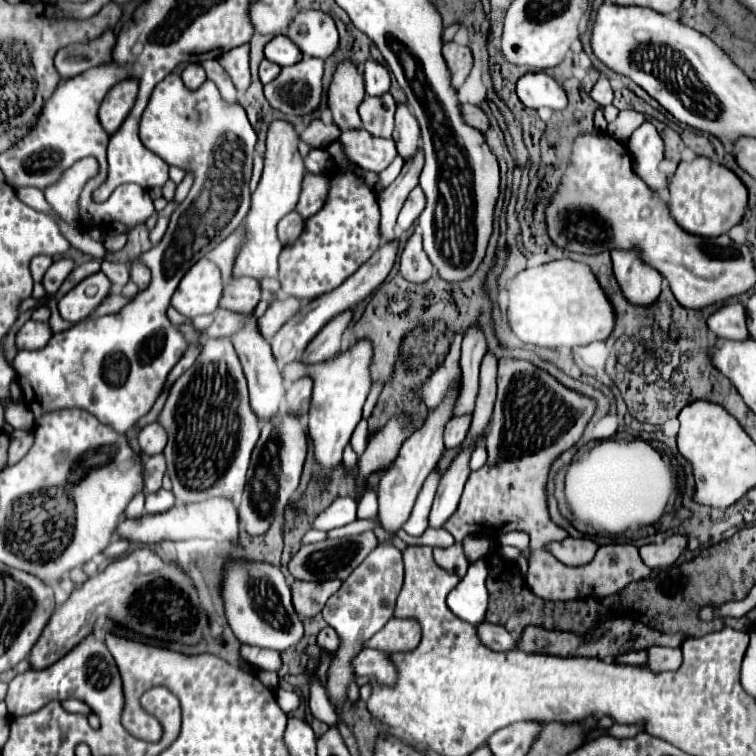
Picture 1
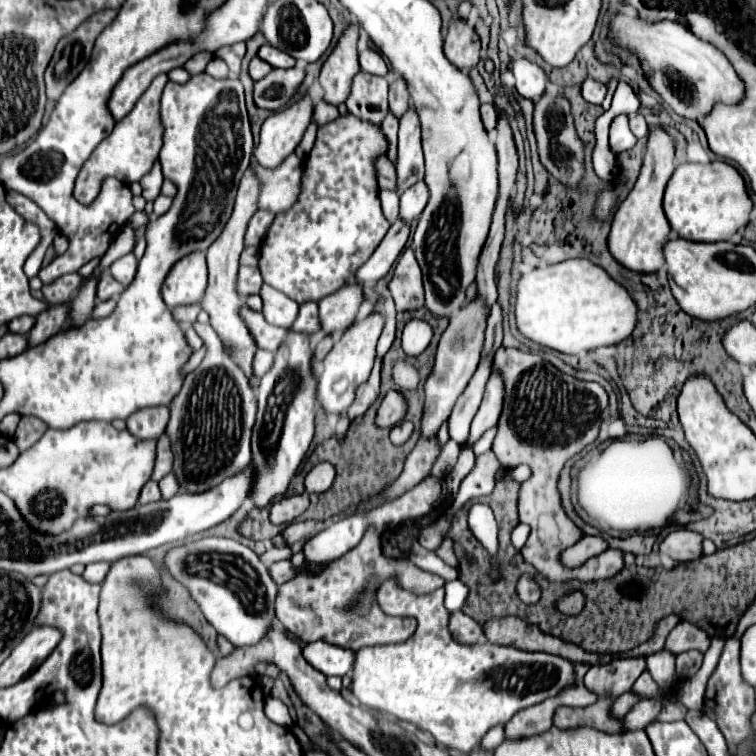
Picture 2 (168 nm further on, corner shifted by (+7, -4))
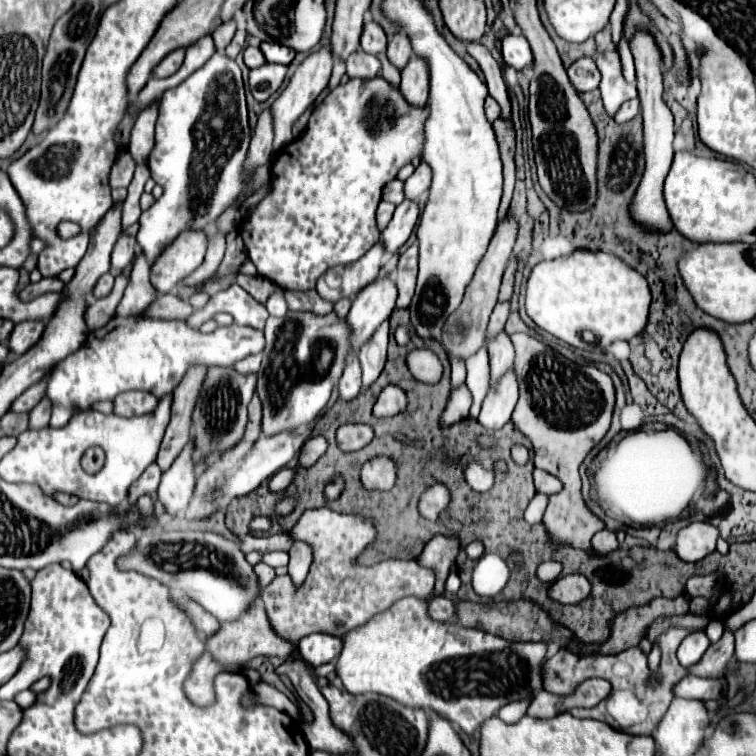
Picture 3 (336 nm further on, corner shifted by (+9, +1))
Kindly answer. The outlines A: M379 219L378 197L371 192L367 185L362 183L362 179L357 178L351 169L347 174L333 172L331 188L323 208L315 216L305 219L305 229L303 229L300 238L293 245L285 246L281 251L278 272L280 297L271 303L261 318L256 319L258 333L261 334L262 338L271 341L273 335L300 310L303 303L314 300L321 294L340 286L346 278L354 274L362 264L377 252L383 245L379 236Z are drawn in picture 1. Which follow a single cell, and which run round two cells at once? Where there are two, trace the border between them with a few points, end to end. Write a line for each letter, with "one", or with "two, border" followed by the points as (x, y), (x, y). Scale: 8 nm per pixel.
A: two, border (280, 295), (293, 295), (303, 302)

